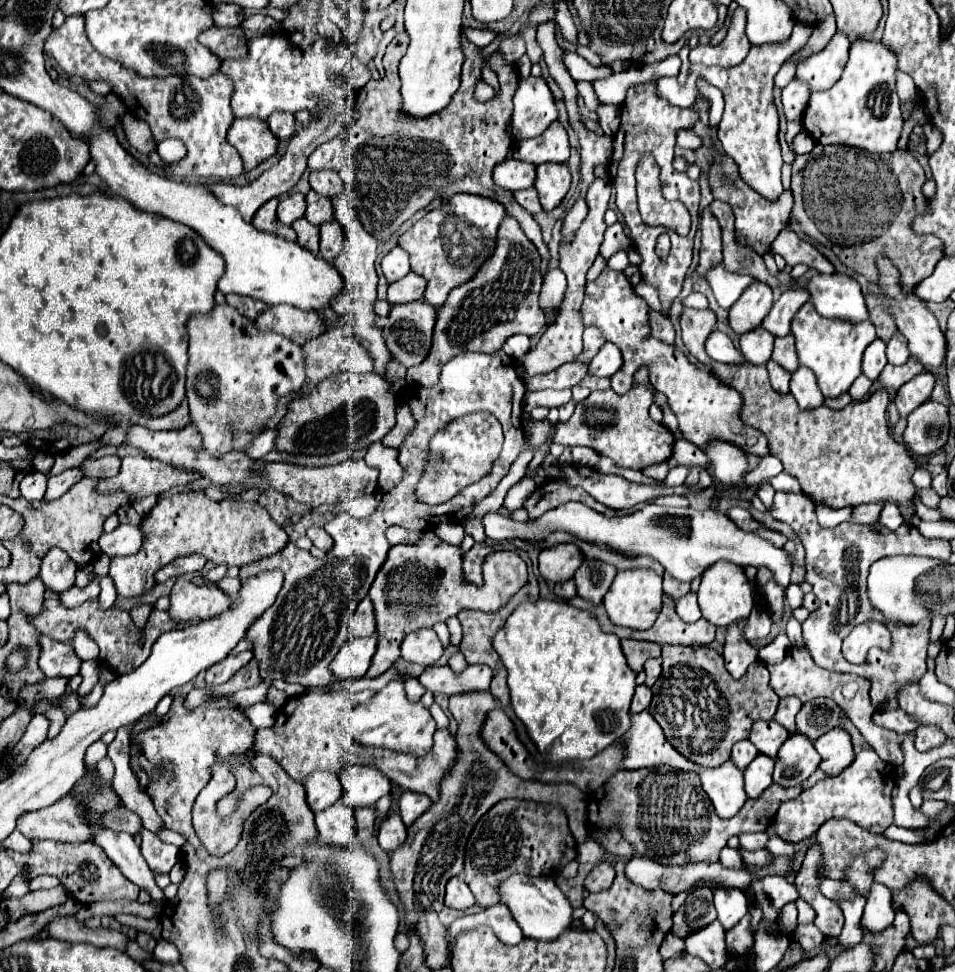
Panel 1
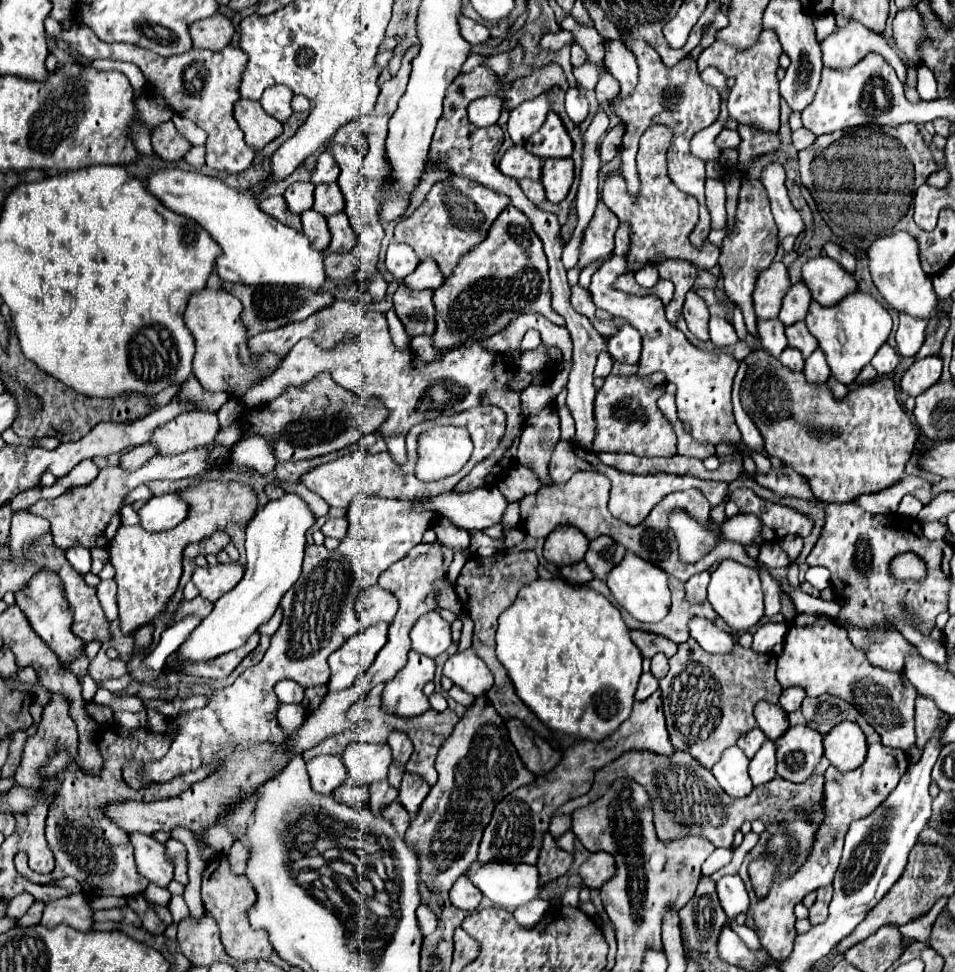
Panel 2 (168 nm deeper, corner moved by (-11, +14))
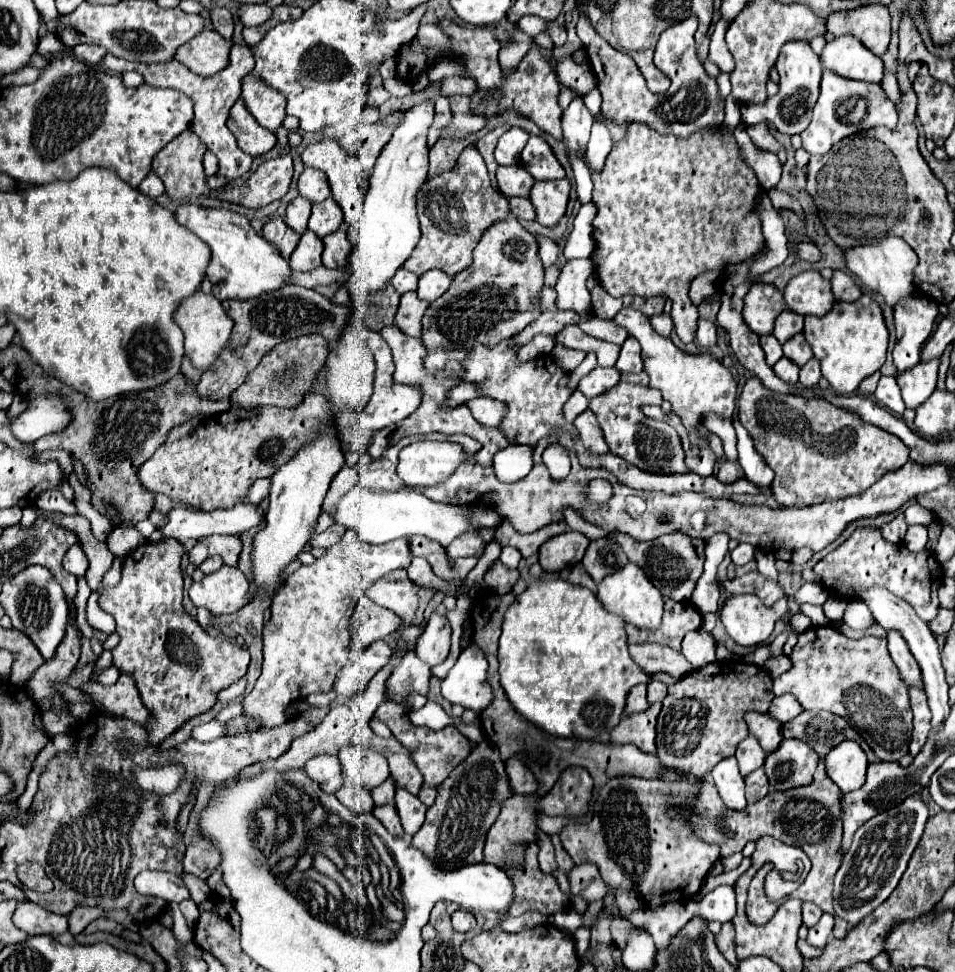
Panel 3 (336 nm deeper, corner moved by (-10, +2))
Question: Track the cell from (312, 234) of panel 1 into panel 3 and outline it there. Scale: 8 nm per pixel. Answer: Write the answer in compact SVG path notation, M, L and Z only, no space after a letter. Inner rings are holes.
M310 229L306 233L302 233L298 247L294 249L294 253L290 255L290 267L294 271L310 271L322 265L322 239L312 233Z

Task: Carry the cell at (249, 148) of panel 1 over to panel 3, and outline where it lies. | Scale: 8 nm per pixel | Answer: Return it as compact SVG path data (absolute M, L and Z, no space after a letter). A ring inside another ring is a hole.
M238 99L230 109L230 117L226 125L236 137L238 147L252 157L264 155L276 145L276 135L256 123L256 119L248 113L242 99Z

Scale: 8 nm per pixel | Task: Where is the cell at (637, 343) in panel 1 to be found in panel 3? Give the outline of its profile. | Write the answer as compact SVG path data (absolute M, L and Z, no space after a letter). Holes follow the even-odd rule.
M622 309L618 311L618 317L614 317L612 321L624 327L628 335L638 339L638 343L642 345L642 361L644 361L644 371L650 377L650 385L660 389L662 397L672 403L672 411L680 417L682 425L686 427L690 443L694 447L708 445L708 439L700 433L700 429L704 429L704 415L716 413L718 417L724 419L732 419L734 415L736 381L732 379L732 373L710 353L690 355L680 351L670 339L658 335L650 325L650 319L644 313L638 313L636 309Z

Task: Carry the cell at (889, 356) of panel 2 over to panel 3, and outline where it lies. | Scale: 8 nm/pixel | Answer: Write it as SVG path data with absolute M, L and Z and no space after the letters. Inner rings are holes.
M882 375L880 381L878 381L878 387L874 391L876 399L882 401L892 413L896 415L902 415L904 413L904 401L900 397L900 389L898 389L898 383L896 383L896 377L890 377L890 375Z

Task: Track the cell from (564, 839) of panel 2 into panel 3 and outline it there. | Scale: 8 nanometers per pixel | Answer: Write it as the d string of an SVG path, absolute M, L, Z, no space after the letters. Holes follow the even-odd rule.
M538 831L536 839L538 839L538 845L540 845L540 855L538 855L540 869L544 873L554 873L558 869L558 865L556 865L556 855L554 855L554 845L550 841L550 835Z

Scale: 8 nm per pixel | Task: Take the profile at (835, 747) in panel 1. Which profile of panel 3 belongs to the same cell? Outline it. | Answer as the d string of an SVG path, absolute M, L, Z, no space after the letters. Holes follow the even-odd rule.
M842 741L842 745L836 745L834 749L830 749L830 753L826 753L824 763L826 763L828 777L844 793L854 791L860 785L864 785L868 759L858 743Z

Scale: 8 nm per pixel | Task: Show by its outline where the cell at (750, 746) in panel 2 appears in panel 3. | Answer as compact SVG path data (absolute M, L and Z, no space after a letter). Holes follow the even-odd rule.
M748 735L748 737L738 745L736 759L738 759L738 765L740 765L740 773L746 777L748 773L752 773L754 769L758 769L758 767L764 765L766 753L762 751L762 747L760 747L760 743L754 739L754 735Z

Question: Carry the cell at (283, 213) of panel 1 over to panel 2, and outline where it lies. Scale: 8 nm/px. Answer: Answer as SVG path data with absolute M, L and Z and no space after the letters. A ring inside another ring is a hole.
M293 183L287 187L285 191L285 201L287 201L287 207L291 213L297 213L301 215L303 211L311 209L313 205L313 185L311 183Z

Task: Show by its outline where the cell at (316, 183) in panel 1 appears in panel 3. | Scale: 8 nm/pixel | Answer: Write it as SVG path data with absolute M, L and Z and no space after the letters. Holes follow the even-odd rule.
M306 169L298 179L298 191L304 199L312 203L320 203L330 197L330 183L326 181L326 173L320 169Z

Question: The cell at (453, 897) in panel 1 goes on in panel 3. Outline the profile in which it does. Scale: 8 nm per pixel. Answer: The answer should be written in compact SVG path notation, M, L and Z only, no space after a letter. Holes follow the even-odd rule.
M458 909L458 911L452 913L452 925L454 925L456 931L470 931L470 929L476 927L476 917L470 911Z

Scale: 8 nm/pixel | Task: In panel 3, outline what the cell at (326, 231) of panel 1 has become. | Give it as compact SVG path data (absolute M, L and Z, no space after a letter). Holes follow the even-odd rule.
M342 225L338 231L326 235L324 239L324 253L322 253L322 263L326 267L344 267L350 253L352 253L352 245L350 241L346 239L346 227Z

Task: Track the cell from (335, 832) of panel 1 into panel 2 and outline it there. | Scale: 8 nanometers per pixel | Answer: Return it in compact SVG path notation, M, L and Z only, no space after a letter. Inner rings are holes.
M345 781L345 785L339 785L339 789L333 791L333 797L337 801L343 801L345 805L361 809L361 807L367 807L369 803L369 787L355 785L353 781Z

